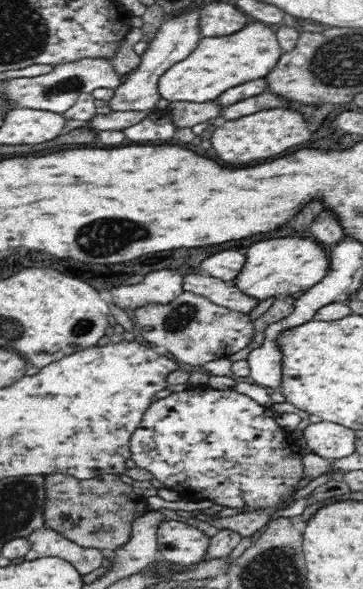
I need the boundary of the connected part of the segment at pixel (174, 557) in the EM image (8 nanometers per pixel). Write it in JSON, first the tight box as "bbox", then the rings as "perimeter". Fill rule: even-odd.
{"bbox":[158,520,210,568],"perimeter":[[[167,520],[159,526],[158,553],[167,564],[184,565],[186,568],[205,561],[210,537],[189,524]]]}

